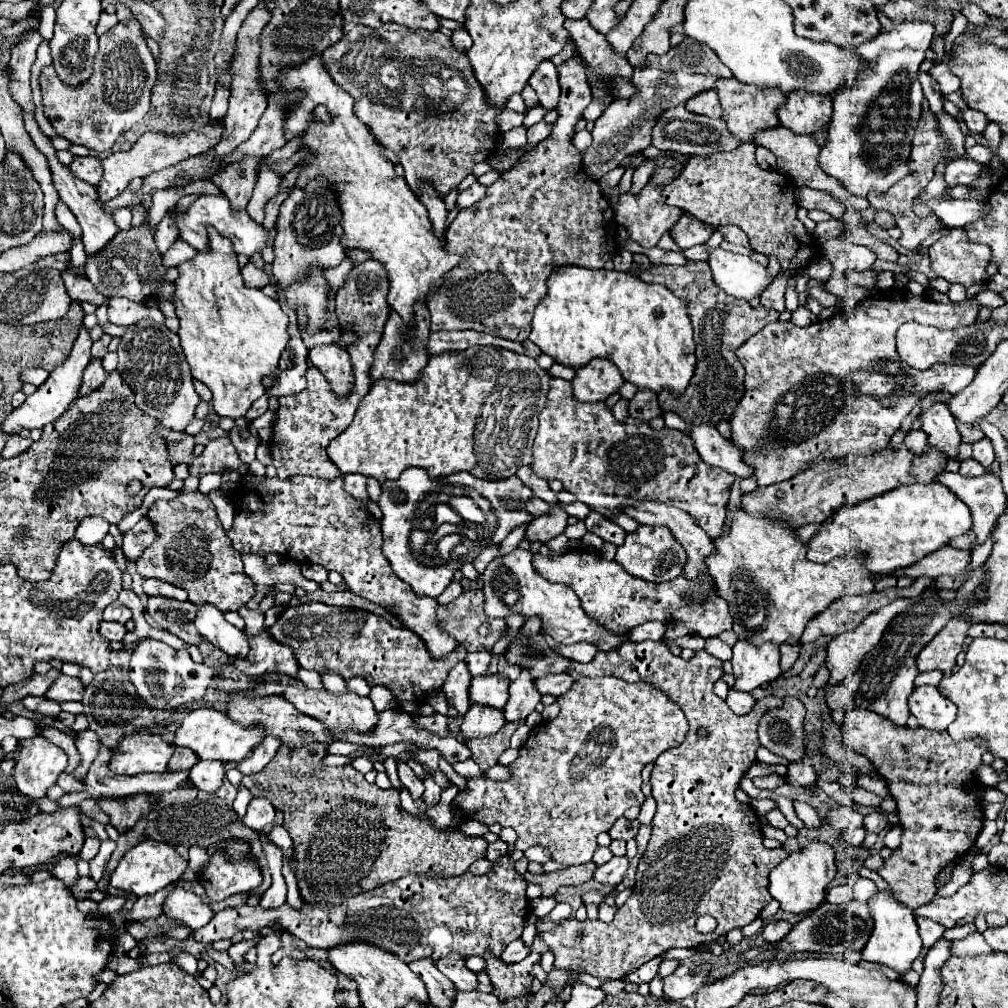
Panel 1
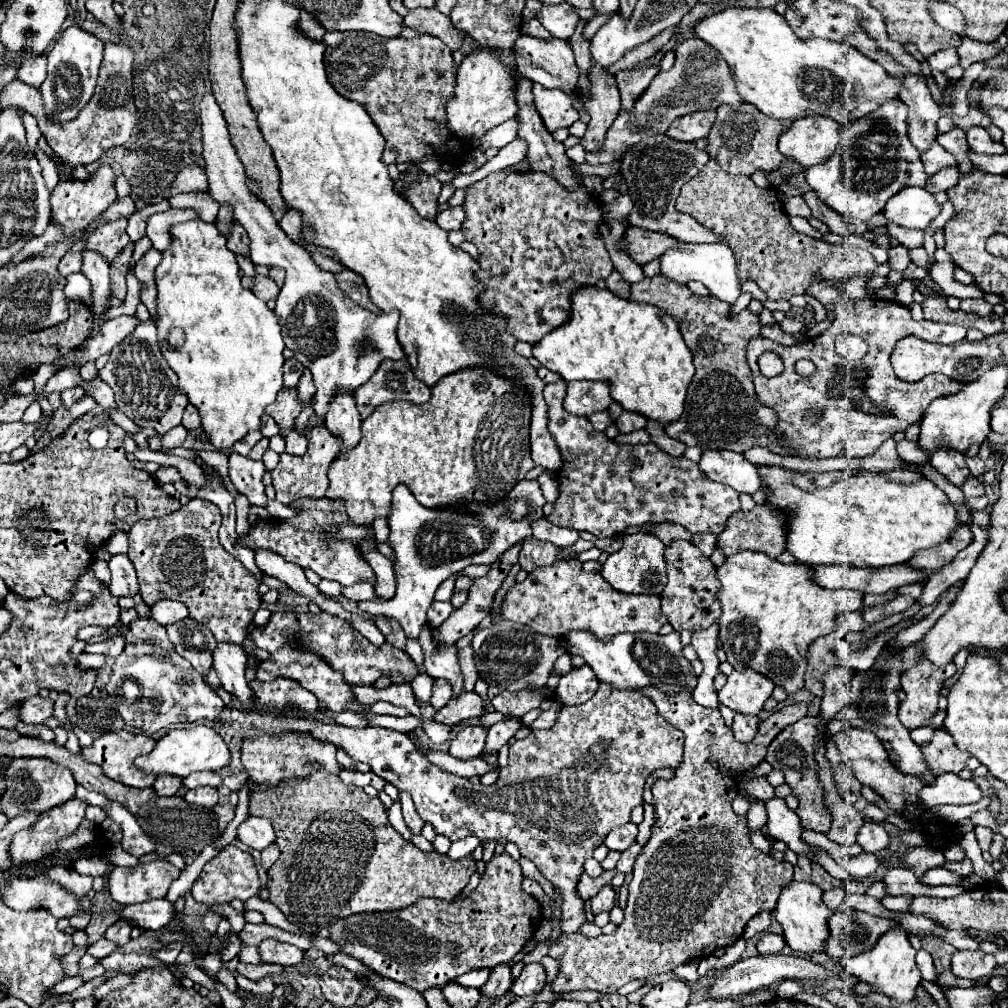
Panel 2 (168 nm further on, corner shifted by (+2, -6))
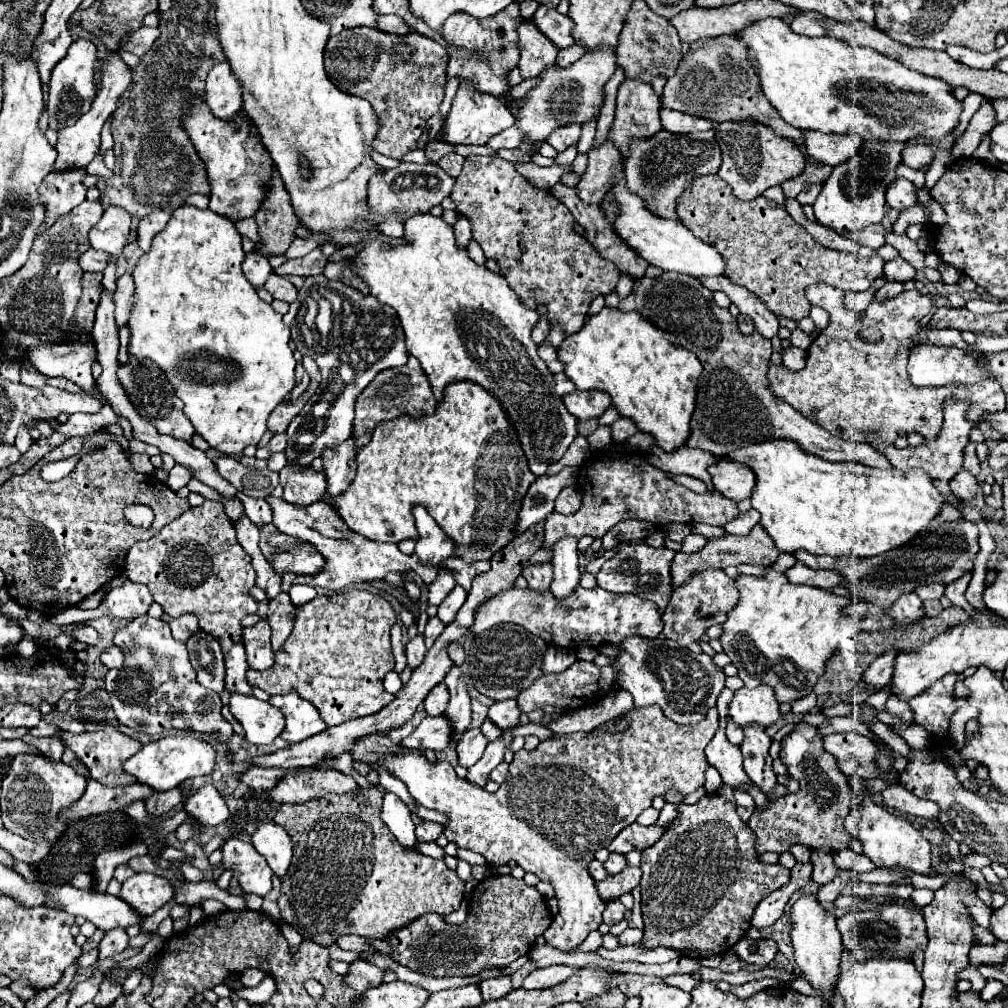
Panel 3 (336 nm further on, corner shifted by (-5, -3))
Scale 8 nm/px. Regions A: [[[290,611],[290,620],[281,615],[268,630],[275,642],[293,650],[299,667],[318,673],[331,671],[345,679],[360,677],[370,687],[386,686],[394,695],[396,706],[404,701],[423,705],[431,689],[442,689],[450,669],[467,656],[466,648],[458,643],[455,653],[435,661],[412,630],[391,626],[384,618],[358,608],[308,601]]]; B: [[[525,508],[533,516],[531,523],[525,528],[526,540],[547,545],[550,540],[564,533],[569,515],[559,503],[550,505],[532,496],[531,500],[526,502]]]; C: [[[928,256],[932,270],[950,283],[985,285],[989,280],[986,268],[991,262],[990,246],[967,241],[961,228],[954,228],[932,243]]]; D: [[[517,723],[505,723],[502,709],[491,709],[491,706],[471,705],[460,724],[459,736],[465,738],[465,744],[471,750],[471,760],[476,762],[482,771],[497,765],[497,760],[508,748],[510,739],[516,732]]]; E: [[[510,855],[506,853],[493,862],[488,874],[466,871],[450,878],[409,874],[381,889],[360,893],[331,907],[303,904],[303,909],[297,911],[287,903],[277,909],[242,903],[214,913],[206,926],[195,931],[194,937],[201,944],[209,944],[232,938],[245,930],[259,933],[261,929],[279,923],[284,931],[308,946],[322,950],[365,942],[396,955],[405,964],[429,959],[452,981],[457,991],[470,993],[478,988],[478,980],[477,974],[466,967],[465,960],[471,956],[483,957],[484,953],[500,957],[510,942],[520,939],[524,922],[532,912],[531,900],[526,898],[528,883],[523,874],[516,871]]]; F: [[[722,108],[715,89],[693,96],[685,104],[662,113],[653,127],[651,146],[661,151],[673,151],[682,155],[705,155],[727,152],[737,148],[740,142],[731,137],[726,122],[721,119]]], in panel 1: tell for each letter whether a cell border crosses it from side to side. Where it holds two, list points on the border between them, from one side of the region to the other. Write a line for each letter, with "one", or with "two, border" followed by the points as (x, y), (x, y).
A: one
B: two, border (551, 505), (551, 512), (533, 517)
C: one
D: two, border (504, 722), (489, 736), (473, 737), (465, 741)
E: two, border (464, 960), (456, 952), (450, 952), (435, 962)
F: two, border (685, 104), (685, 107), (690, 112), (720, 118)

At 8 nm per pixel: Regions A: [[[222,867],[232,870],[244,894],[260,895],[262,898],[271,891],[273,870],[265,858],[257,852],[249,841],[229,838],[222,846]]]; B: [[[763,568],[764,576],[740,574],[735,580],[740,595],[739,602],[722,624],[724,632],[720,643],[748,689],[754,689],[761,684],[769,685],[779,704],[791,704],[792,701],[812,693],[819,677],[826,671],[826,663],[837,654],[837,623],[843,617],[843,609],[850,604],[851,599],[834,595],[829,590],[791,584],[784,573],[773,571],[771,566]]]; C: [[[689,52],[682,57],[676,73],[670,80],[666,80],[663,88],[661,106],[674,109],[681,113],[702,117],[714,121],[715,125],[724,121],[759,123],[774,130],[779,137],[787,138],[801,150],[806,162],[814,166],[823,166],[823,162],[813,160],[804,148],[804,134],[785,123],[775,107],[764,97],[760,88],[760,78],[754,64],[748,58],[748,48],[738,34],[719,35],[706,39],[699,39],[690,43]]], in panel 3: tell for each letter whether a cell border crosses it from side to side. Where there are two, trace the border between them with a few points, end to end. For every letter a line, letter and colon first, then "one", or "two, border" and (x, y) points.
A: one
B: one
C: one

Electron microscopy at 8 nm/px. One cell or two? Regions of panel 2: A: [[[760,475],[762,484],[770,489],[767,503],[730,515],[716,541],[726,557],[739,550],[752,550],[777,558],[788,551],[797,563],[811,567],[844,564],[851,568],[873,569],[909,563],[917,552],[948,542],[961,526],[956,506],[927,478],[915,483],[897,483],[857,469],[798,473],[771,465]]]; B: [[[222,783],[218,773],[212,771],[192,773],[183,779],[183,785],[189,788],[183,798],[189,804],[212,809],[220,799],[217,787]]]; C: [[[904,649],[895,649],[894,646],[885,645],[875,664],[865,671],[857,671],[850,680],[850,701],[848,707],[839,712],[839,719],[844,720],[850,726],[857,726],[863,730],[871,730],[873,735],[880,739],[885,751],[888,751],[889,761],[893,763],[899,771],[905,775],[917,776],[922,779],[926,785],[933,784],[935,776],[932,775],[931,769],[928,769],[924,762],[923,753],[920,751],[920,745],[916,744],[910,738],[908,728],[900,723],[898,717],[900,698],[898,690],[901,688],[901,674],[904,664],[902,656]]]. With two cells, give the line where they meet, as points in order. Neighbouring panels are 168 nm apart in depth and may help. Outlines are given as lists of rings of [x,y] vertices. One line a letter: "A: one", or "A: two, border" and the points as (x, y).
A: two, border (767, 503), (781, 509), (786, 515), (786, 550)
B: two, border (216, 787), (205, 784), (189, 789)
C: one

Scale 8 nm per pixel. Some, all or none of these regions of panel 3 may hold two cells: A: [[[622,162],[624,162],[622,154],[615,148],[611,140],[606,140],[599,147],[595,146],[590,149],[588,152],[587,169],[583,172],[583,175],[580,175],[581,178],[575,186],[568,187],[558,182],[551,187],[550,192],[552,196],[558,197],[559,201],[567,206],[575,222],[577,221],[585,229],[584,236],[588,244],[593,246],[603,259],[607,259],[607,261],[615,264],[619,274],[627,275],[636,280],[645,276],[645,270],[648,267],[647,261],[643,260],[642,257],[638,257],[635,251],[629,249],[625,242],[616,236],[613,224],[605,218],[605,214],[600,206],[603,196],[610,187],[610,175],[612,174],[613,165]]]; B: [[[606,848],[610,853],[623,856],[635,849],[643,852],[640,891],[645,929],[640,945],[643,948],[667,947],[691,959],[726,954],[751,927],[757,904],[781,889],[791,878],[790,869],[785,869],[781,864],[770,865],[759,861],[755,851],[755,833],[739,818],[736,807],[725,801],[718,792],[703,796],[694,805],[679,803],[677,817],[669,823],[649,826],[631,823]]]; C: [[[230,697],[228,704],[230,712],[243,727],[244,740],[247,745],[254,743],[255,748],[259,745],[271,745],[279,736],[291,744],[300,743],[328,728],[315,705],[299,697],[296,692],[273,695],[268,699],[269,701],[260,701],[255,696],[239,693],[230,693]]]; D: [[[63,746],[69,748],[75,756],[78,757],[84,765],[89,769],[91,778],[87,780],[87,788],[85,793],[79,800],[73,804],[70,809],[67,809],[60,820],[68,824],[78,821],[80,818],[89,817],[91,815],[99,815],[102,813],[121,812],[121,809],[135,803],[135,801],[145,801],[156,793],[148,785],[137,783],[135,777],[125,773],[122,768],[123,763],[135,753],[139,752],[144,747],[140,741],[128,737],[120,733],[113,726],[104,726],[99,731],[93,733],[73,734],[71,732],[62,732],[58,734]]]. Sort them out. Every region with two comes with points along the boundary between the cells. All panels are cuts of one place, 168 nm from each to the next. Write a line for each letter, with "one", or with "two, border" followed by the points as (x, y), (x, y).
A: two, border (574, 186), (578, 197), (585, 204), (597, 204), (599, 206)
B: two, border (673, 820), (671, 827), (656, 842), (642, 851)
C: two, border (267, 701), (282, 714), (283, 729), (280, 736)
D: two, border (91, 778), (107, 786), (119, 786), (135, 782)

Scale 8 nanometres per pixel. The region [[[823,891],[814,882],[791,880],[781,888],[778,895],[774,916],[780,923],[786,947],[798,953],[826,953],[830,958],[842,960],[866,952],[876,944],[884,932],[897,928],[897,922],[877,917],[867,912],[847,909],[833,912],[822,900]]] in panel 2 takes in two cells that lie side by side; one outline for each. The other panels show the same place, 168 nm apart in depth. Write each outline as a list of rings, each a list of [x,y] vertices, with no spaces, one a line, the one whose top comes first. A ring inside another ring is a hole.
[[[791,880],[788,885],[781,888],[778,895],[774,916],[780,923],[785,938],[786,947],[798,953],[822,953],[825,940],[828,939],[828,918],[832,910],[822,900],[823,891],[814,882],[804,880]]]
[[[853,909],[833,912],[827,923],[829,935],[823,952],[840,961],[872,949],[884,932],[897,928],[895,921]]]

